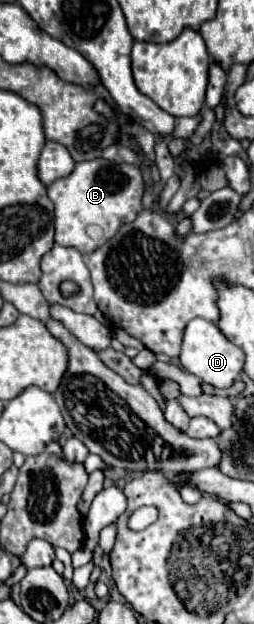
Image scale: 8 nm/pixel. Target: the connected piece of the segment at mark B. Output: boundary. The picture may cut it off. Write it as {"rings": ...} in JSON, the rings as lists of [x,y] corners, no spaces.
{"rings":[[[99,158],[79,162],[69,176],[47,186],[47,192],[55,204],[55,242],[61,246],[73,246],[85,254],[111,240],[123,222],[127,224],[137,218],[143,210],[145,182],[139,166]]]}

